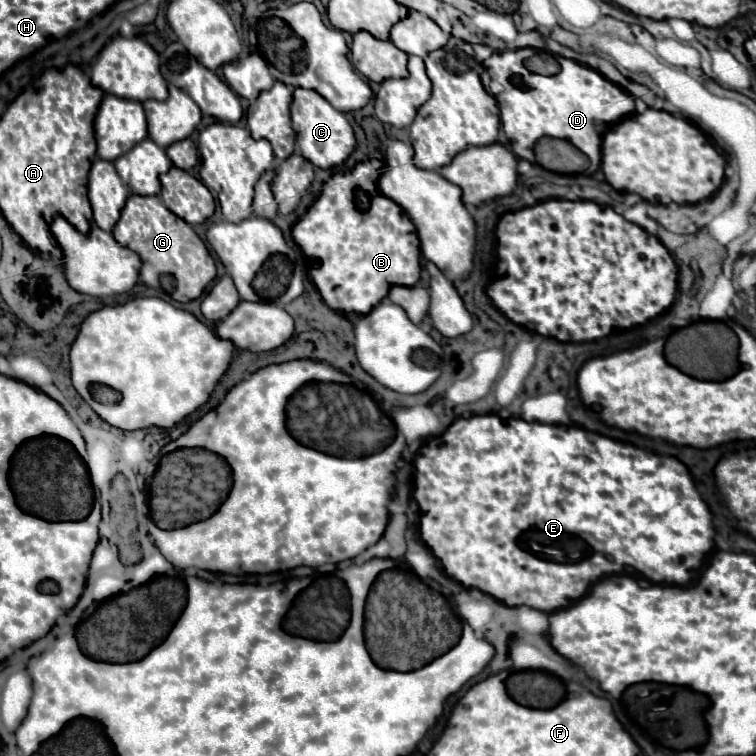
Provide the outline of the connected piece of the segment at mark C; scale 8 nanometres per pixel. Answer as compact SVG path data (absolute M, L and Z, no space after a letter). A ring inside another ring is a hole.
M294 89L294 99L290 105L292 115L292 127L296 131L296 143L300 147L300 153L312 161L320 169L330 169L346 161L346 157L352 153L356 139L350 123L346 121L344 113L334 109L324 97L320 97L314 89Z

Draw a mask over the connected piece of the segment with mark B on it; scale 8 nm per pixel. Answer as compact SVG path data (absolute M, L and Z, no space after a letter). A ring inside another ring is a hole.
M368 159L368 161L358 163L350 173L344 173L344 175L338 173L338 175L330 177L330 179L324 183L324 187L322 187L320 197L310 205L310 209L306 211L306 215L292 227L292 239L296 241L296 245L300 247L300 251L302 251L306 257L314 257L314 259L318 261L318 267L316 267L316 269L310 269L310 279L312 279L312 283L316 285L316 289L318 289L318 293L322 295L324 303L326 303L330 309L334 309L334 311L338 311L338 313L344 313L344 315L348 315L348 313L358 313L358 315L370 313L370 309L372 309L376 303L380 303L380 301L388 295L388 291L390 291L392 285L412 287L412 285L416 285L416 281L420 279L420 243L418 243L418 237L416 237L416 227L412 225L412 221L408 219L408 215L406 215L394 201L390 201L388 197L384 197L384 195L378 191L376 181L378 181L380 169L382 169L382 163L380 163L380 161Z

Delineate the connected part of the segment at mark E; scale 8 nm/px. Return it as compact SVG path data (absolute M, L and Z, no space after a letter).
M497 414L474 415L468 419L456 419L442 435L430 439L418 453L414 463L414 489L412 499L418 503L420 515L420 537L436 555L446 577L456 579L464 587L480 589L494 599L502 601L508 607L526 605L532 609L540 609L544 613L552 613L554 609L564 609L578 601L592 581L598 581L602 575L616 573L618 567L634 567L642 575L646 575L654 583L664 585L688 585L702 573L704 559L712 553L714 547L714 527L712 513L708 505L700 499L700 493L694 487L694 481L688 469L674 457L662 457L654 453L646 453L628 443L612 441L598 433L586 431L582 427L572 425L540 425L528 423L514 417L502 419Z

